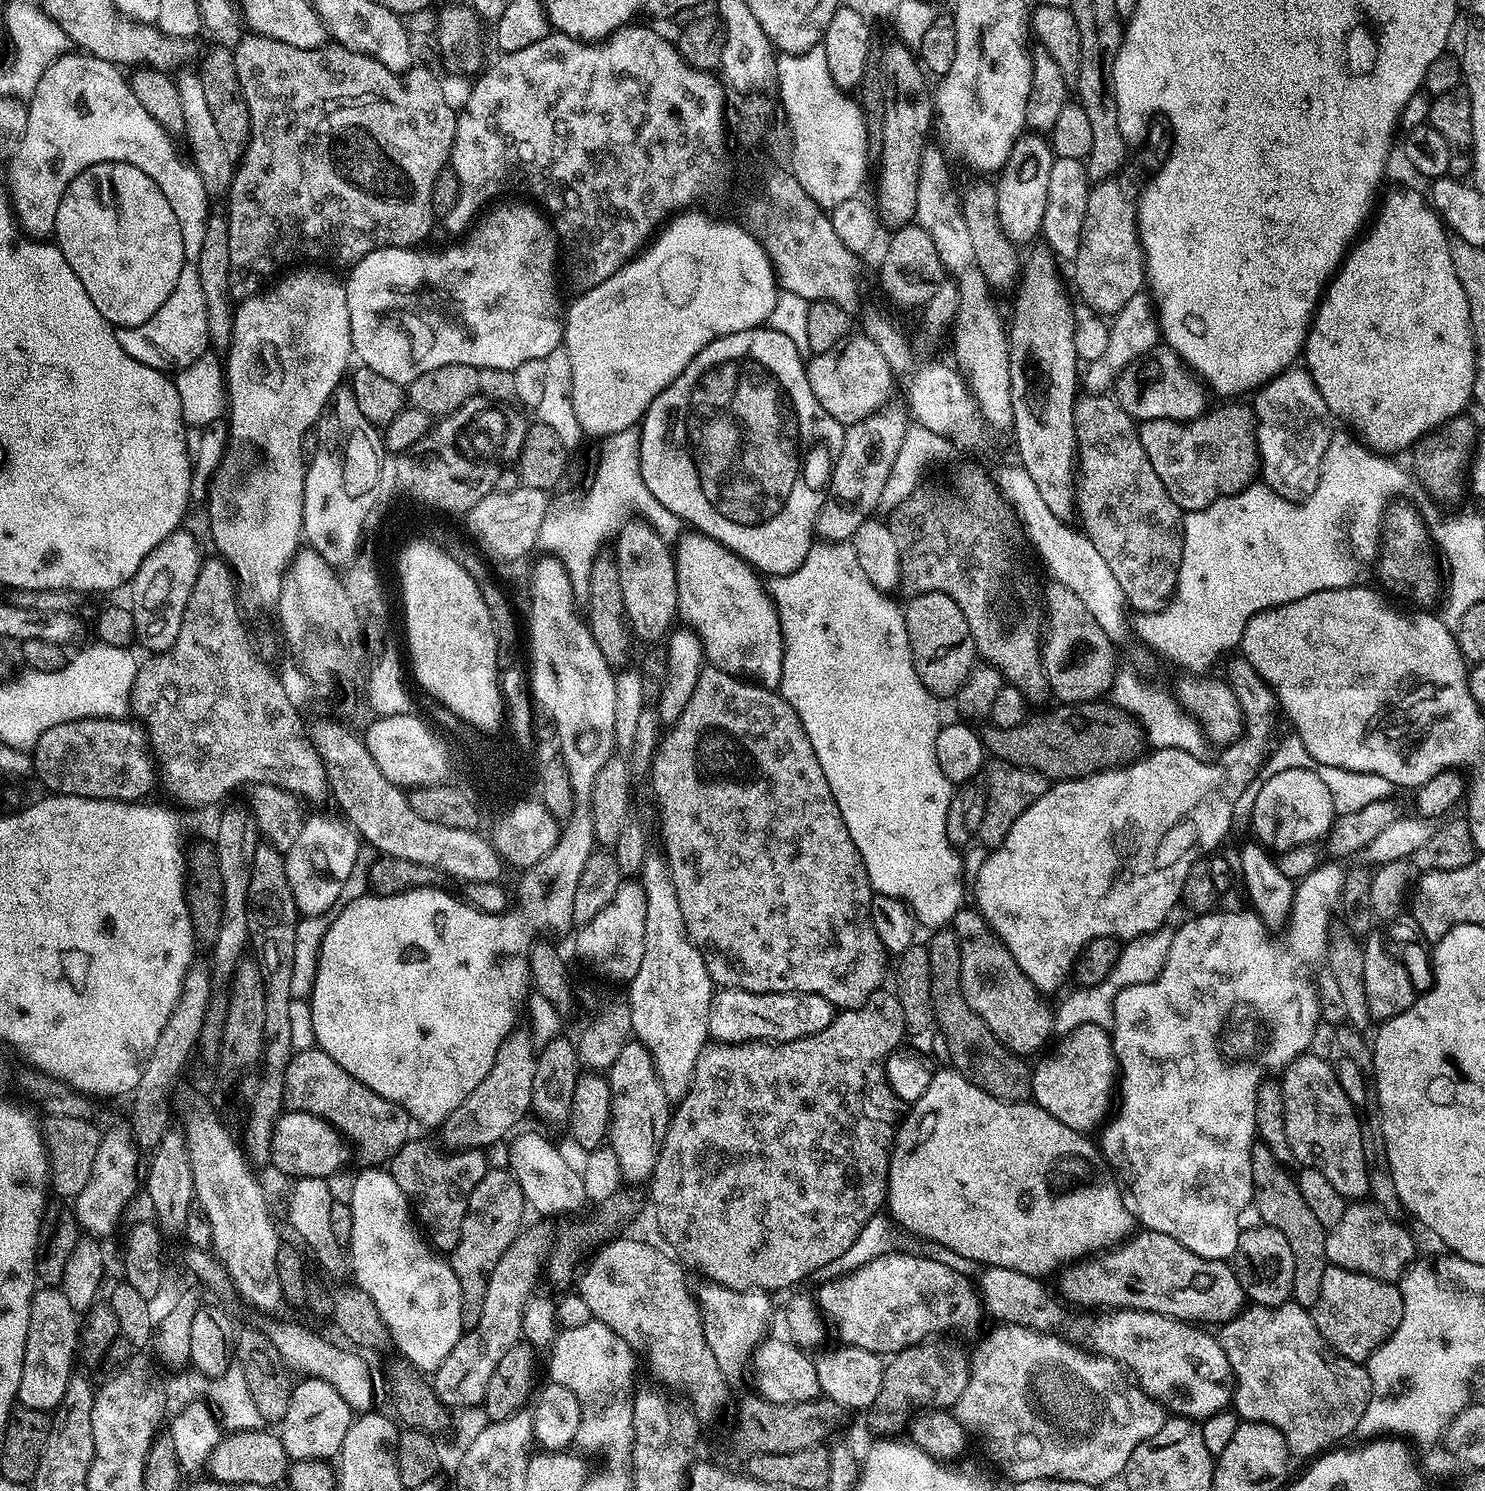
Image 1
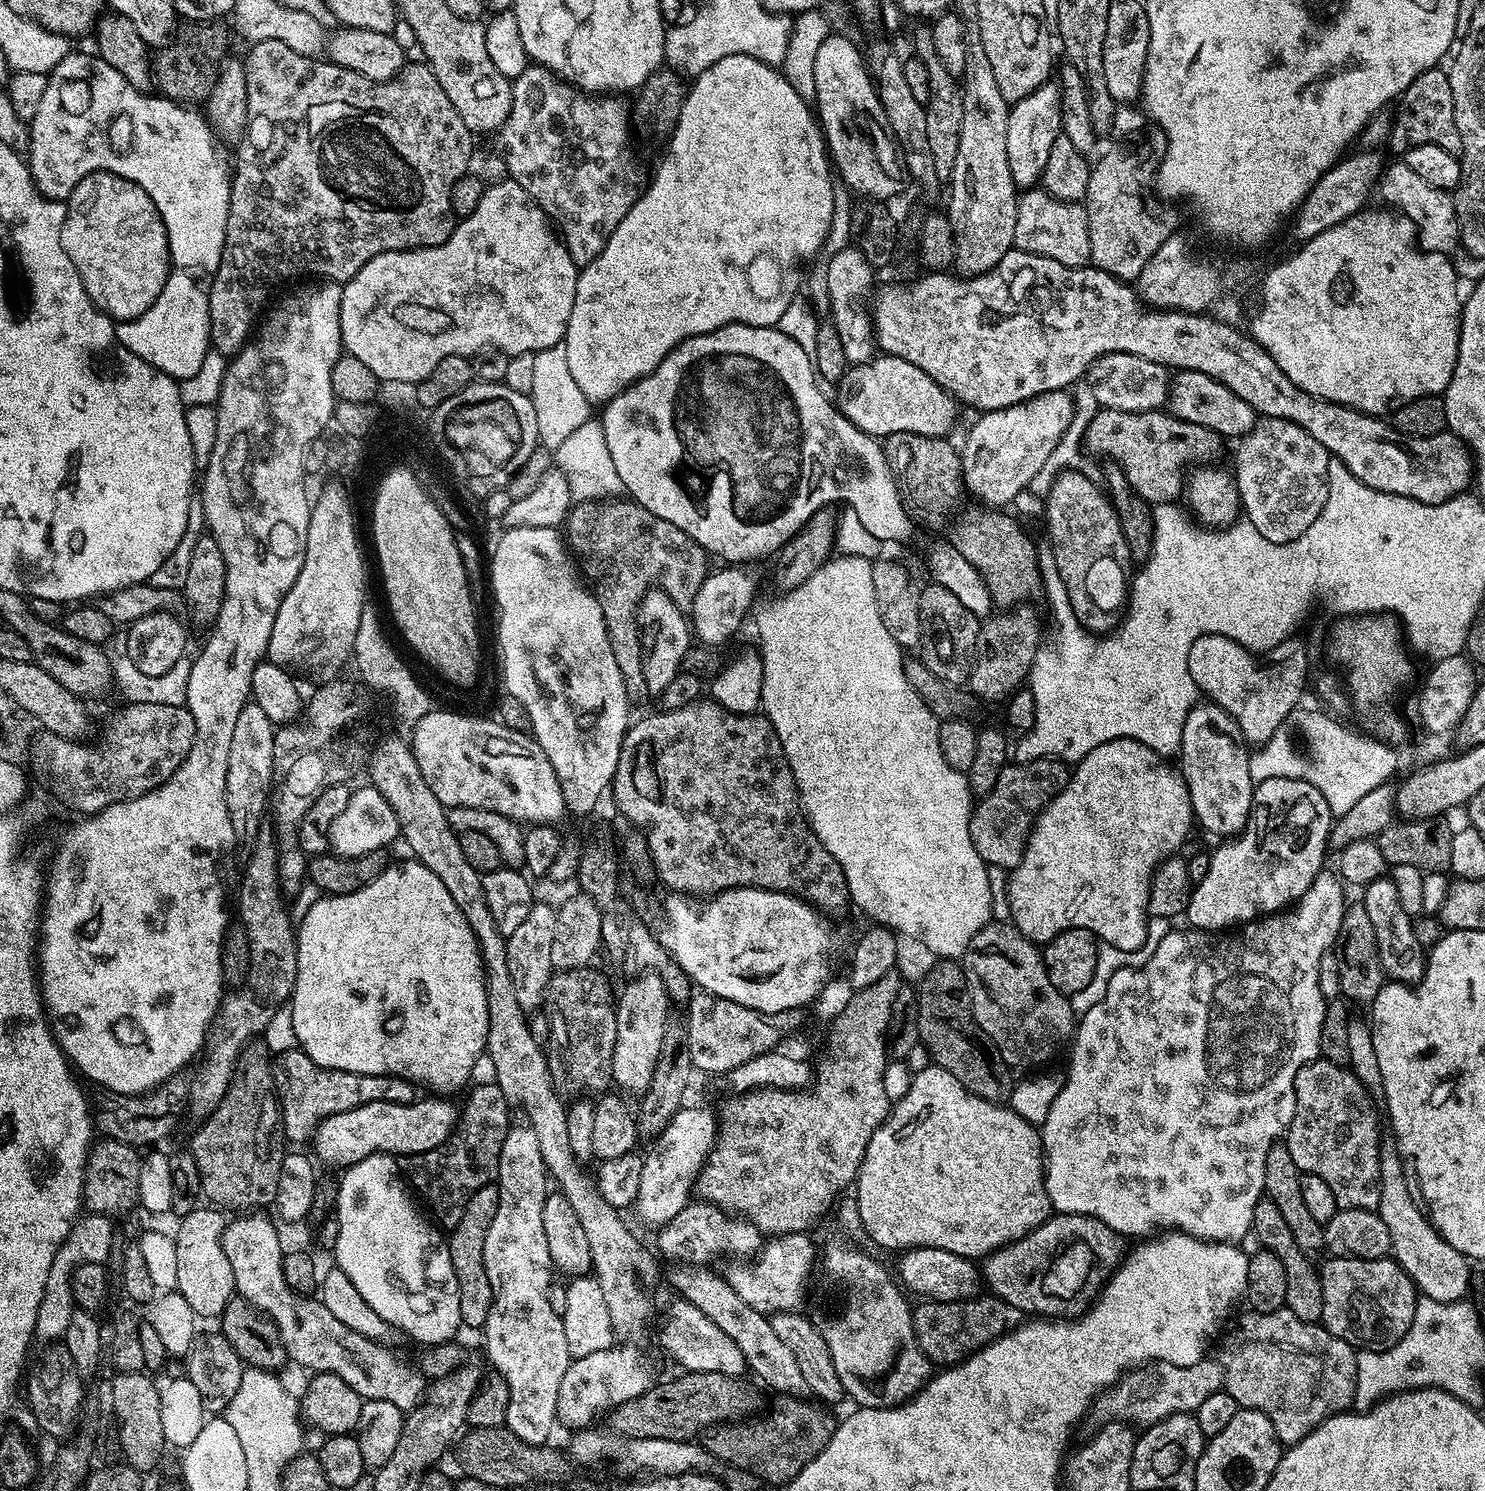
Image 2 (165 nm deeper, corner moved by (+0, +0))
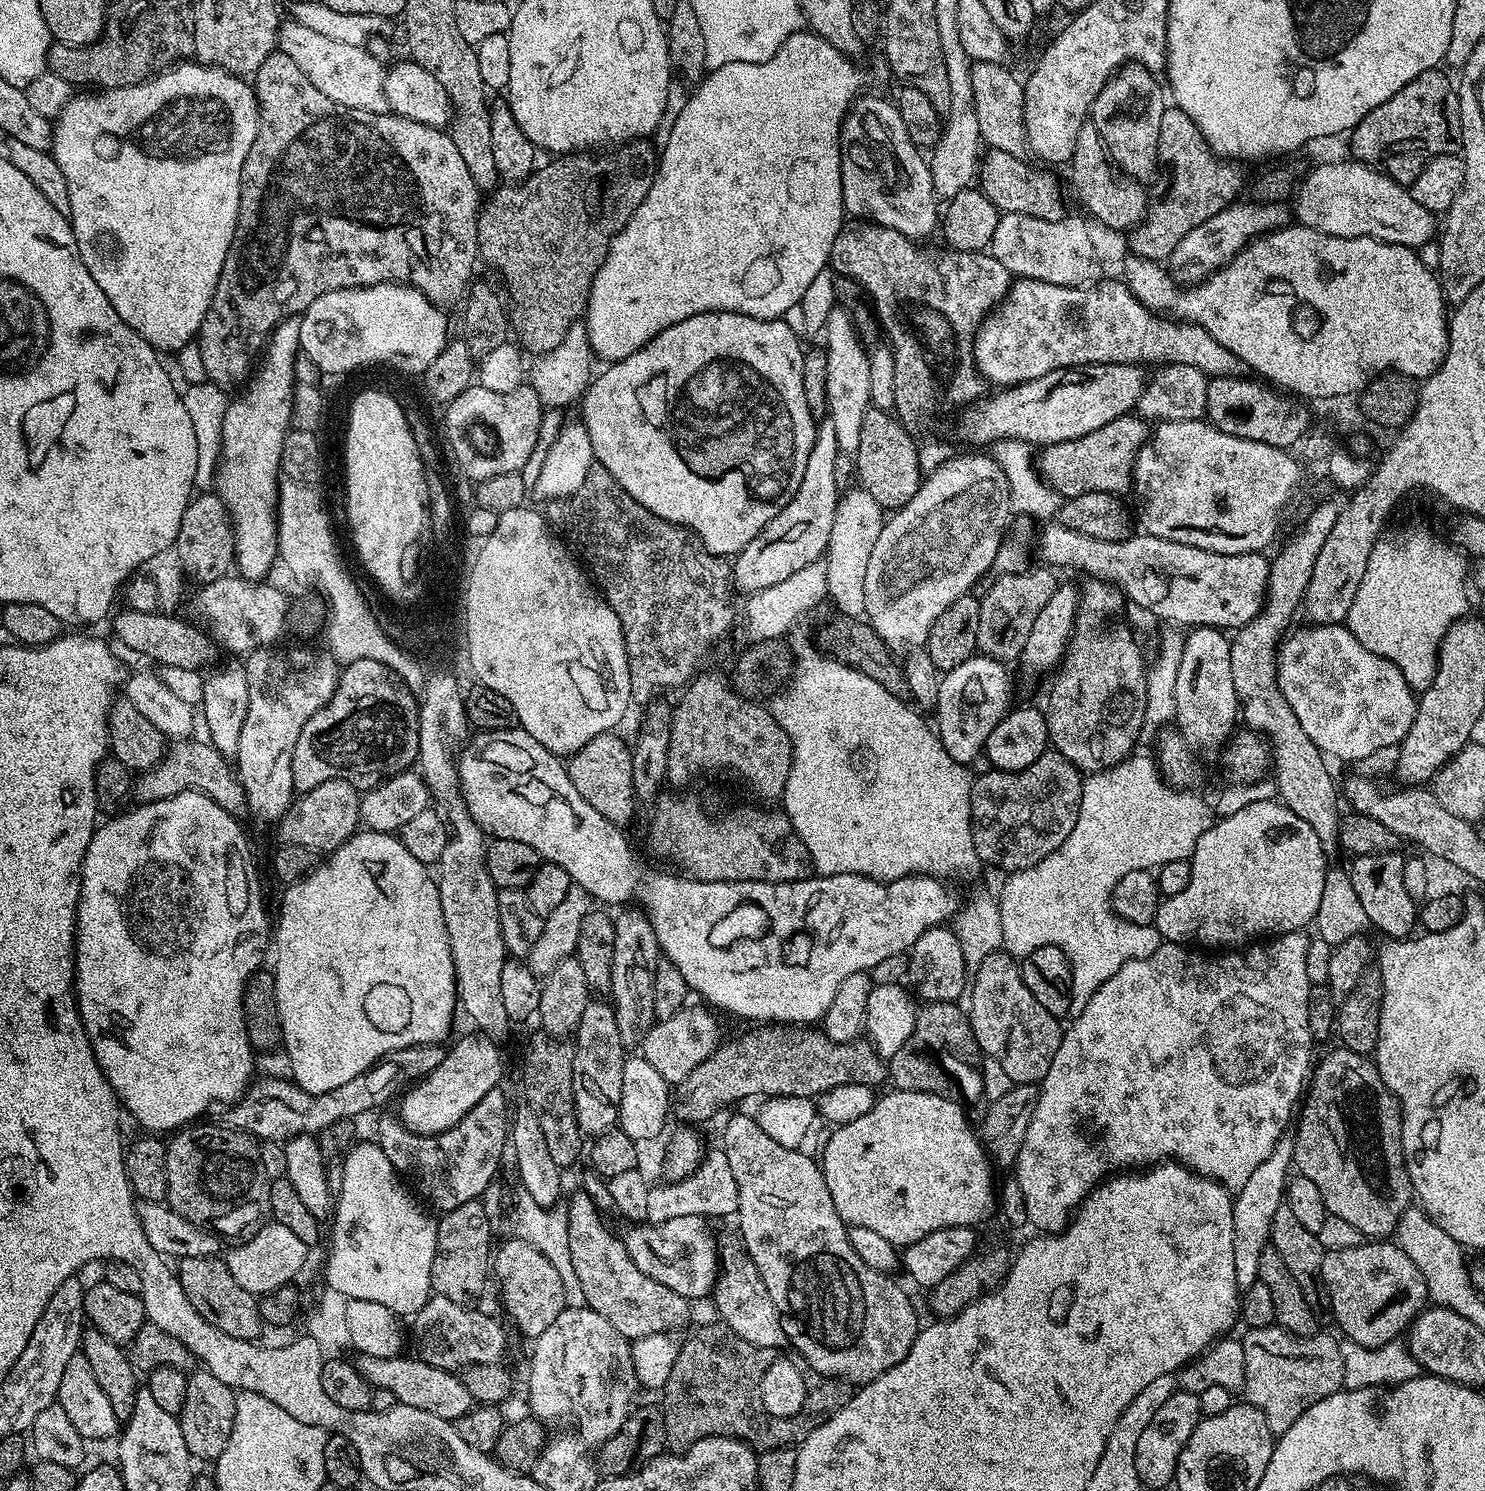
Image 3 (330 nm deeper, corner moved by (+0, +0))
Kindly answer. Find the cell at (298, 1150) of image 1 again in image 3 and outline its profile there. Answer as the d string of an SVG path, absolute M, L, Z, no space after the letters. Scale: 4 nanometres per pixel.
M483 1034L464 1036L451 1049L445 1051L438 1070L434 1070L423 1080L411 1085L399 1097L400 1112L398 1118L415 1136L437 1136L450 1130L486 1094L497 1091L500 1079L504 1076L504 1056L495 1039Z

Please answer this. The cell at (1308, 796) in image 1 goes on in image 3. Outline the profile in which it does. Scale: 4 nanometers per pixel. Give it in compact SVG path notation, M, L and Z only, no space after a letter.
M1279 799L1259 800L1242 810L1238 814L1217 819L1212 828L1206 830L1199 838L1197 846L1191 856L1192 874L1189 885L1180 894L1167 897L1156 911L1154 925L1160 935L1169 944L1182 944L1185 946L1199 946L1204 950L1228 950L1233 946L1244 946L1257 938L1275 938L1284 935L1285 932L1299 932L1307 929L1315 921L1319 910L1319 903L1322 899L1322 888L1326 882L1326 876L1330 869L1329 861L1326 859L1323 846L1308 822L1294 814L1287 805L1281 803Z

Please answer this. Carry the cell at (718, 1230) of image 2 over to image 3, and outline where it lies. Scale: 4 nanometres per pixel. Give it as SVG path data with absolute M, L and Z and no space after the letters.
M722 1150L705 1151L699 1166L685 1180L663 1183L650 1187L647 1223L664 1223L669 1217L680 1215L731 1217L738 1206L738 1182L734 1182L734 1170L730 1170L730 1162L726 1162L726 1154Z

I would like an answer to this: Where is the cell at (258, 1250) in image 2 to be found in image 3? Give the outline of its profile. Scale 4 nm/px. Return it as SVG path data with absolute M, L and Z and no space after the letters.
M401 1354L394 1357L361 1355L355 1361L355 1366L367 1378L373 1389L390 1390L390 1394L394 1394L400 1404L426 1410L426 1414L438 1414L438 1418L455 1422L474 1407L472 1391L464 1385L463 1379L455 1371L435 1368L415 1355Z

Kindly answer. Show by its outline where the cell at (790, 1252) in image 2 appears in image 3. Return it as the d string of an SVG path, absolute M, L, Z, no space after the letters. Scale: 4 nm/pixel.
M672 1216L664 1223L629 1225L622 1239L627 1253L642 1274L669 1287L685 1300L694 1302L696 1298L705 1299L718 1280L718 1242L710 1236L706 1224L707 1219L703 1216Z

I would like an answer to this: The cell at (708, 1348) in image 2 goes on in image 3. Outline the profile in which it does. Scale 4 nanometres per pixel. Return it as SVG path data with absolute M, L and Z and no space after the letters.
M581 1190L575 1192L572 1201L566 1204L570 1258L574 1262L574 1274L578 1274L582 1286L585 1305L602 1314L602 1318L606 1318L606 1322L610 1322L610 1326L629 1342L659 1332L675 1333L675 1328L682 1327L688 1320L689 1301L642 1274L627 1253L623 1239L604 1225L604 1216L594 1201Z

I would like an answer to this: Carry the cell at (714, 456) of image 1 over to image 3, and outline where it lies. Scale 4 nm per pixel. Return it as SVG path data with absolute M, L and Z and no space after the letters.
M703 312L697 316L683 320L674 326L667 328L647 344L645 348L640 348L639 351L627 356L622 360L618 360L607 365L608 368L600 377L597 375L595 379L587 385L586 391L582 396L582 403L580 412L582 415L582 422L586 426L586 430L590 434L590 446L592 447L592 455L595 463L601 464L606 470L610 470L610 474L614 474L614 478L618 482L618 486L622 486L622 490L626 490L626 494L630 494L630 498L634 498L642 506L646 506L646 510L650 510L654 514L658 514L658 518L662 518L671 524L678 524L682 528L688 529L689 532L694 533L696 537L701 540L704 545L708 547L714 555L721 558L735 557L737 552L740 552L747 546L748 543L754 539L763 528L770 523L775 516L777 516L785 506L792 500L792 495L798 490L798 486L802 482L802 476L806 474L806 458L810 458L810 450L812 444L816 441L816 430L818 427L818 420L815 420L814 409L808 405L808 390L804 387L804 357L806 355L805 349L800 349L802 344L801 337L796 336L795 332L791 330L784 318L778 320L759 320L753 316L743 316L737 312Z

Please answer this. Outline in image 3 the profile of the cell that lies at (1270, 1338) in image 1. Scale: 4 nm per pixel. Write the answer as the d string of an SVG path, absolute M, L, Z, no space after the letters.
M1279 1326L1254 1328L1245 1333L1245 1336L1242 1336L1242 1343L1246 1378L1242 1396L1247 1403L1262 1410L1266 1418L1266 1426L1270 1426L1273 1437L1279 1438L1283 1432L1290 1430L1290 1426L1294 1426L1294 1422L1298 1422L1298 1418L1302 1418L1302 1414L1310 1410L1310 1406L1314 1406L1314 1402L1344 1388L1342 1354L1340 1353L1340 1340L1337 1337L1323 1336L1323 1334L1295 1336Z

